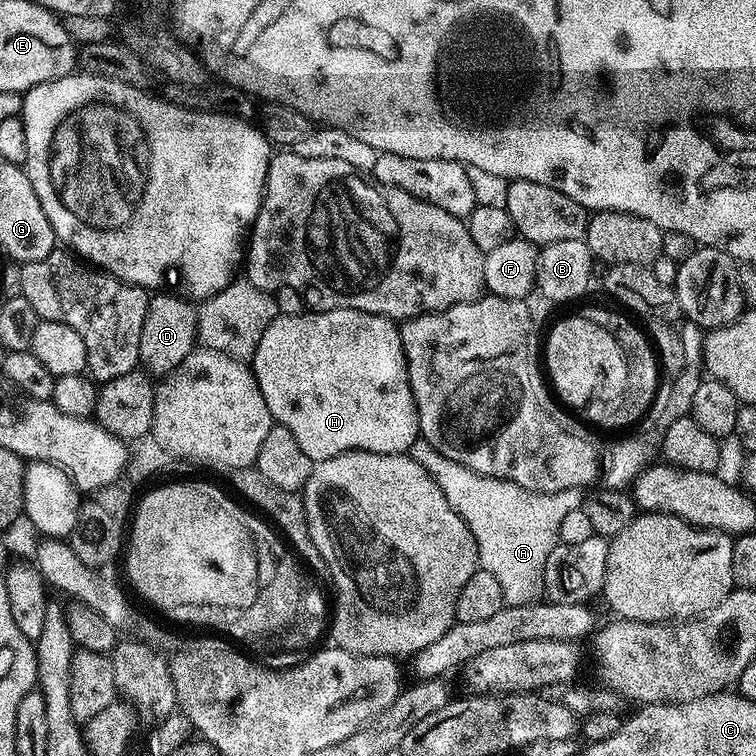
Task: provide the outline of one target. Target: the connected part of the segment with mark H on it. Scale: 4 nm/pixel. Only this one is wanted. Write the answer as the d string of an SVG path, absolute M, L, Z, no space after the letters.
M339 308L329 312L305 310L301 316L277 315L276 320L270 322L270 326L266 326L266 334L262 334L262 342L258 342L258 350L252 355L250 361L250 371L256 375L258 390L262 390L262 398L266 398L266 406L270 406L273 421L286 426L286 430L290 430L290 434L294 434L298 446L302 446L306 458L310 458L314 462L334 458L343 452L361 451L374 454L394 454L395 456L408 454L411 453L414 442L421 439L418 410L414 402L412 387L408 381L408 363L404 358L400 329L397 321L390 320L386 316L370 314L353 308Z

